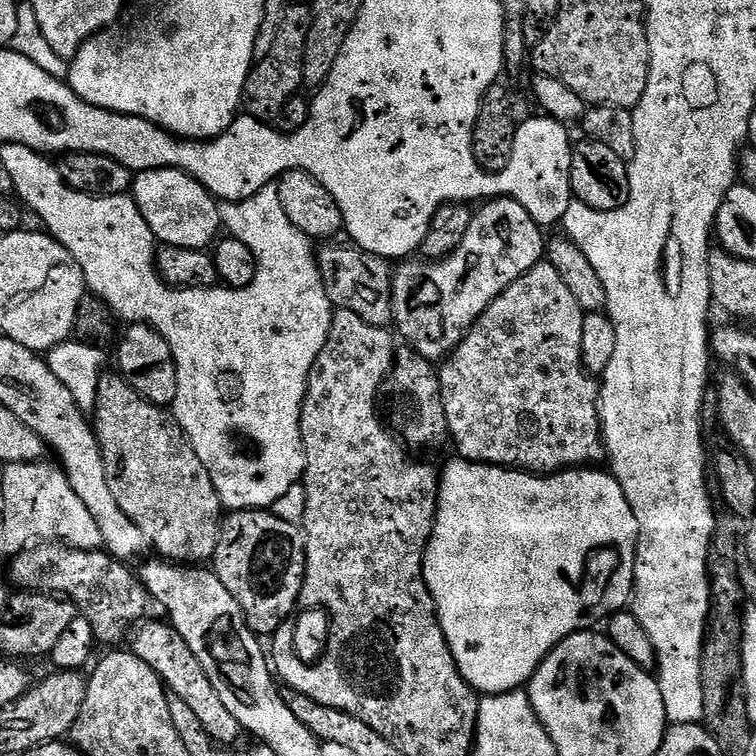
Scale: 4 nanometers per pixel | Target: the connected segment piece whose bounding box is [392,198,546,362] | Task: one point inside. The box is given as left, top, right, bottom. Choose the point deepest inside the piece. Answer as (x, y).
(434, 304)

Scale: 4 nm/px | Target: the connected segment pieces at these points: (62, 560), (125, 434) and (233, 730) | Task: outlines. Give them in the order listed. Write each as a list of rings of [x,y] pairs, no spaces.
[[[40,542],[37,548],[28,548],[12,560],[12,580],[17,589],[25,592],[41,592],[44,596],[67,598],[76,605],[79,615],[88,621],[101,645],[116,646],[120,639],[129,635],[133,626],[145,619],[150,605],[148,591],[135,571],[131,572],[125,561],[115,559],[103,550],[83,552],[81,548],[70,548],[59,542]]]
[[[105,374],[100,378],[96,395],[94,427],[104,455],[106,482],[114,493],[114,502],[118,502],[122,514],[142,530],[145,541],[151,547],[153,544],[165,561],[181,566],[200,566],[211,561],[220,537],[222,505],[206,466],[202,466],[198,454],[194,454],[175,415],[138,395],[123,376]]]
[[[167,622],[148,623],[141,623],[131,633],[131,652],[138,658],[142,658],[142,662],[146,662],[146,666],[150,666],[154,674],[158,674],[158,678],[171,695],[182,698],[182,702],[189,704],[190,711],[198,717],[198,722],[202,722],[206,734],[210,734],[213,745],[238,743],[240,736],[242,737],[238,718],[234,718],[234,714],[230,714],[230,710],[226,710],[225,704],[218,699],[214,686],[210,686],[210,678],[206,678],[206,670],[202,670],[202,662],[194,658],[194,650],[186,646],[182,634],[178,634],[171,624]]]

